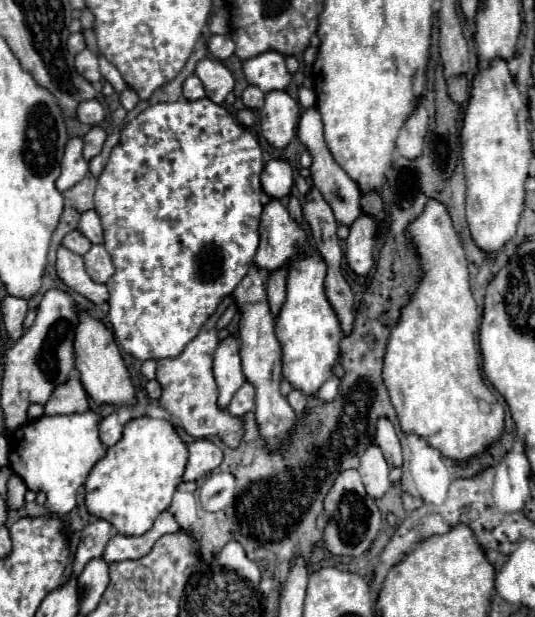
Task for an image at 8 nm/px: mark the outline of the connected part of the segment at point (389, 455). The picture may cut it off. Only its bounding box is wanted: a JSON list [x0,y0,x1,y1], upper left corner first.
[375,416,401,466]

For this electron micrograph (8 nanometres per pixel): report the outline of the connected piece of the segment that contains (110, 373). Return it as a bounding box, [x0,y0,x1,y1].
[75,308,135,404]

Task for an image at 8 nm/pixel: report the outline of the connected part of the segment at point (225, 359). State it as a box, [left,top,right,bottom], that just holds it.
[213,334,245,408]

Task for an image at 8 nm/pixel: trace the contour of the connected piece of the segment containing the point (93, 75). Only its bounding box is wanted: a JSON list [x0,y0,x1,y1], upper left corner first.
[75,50,101,82]

